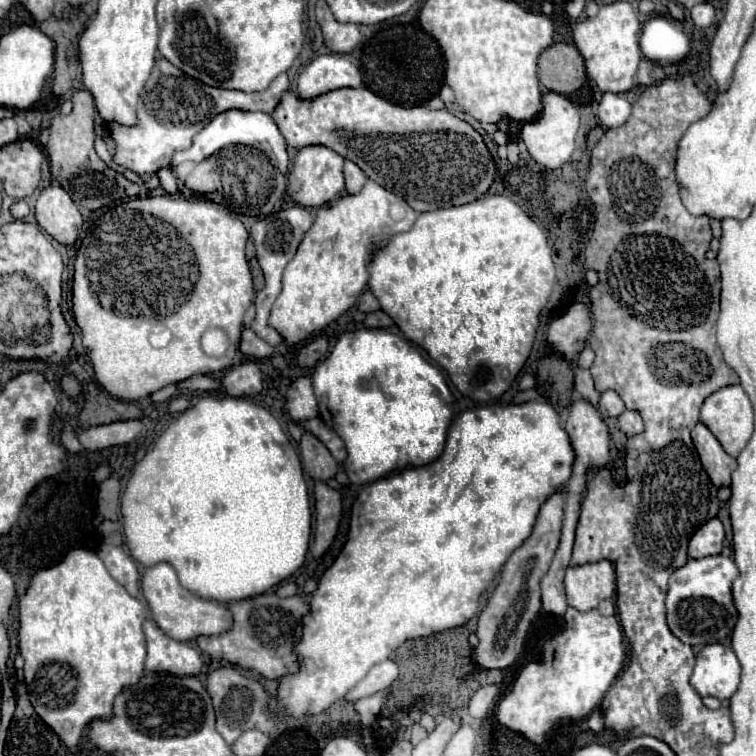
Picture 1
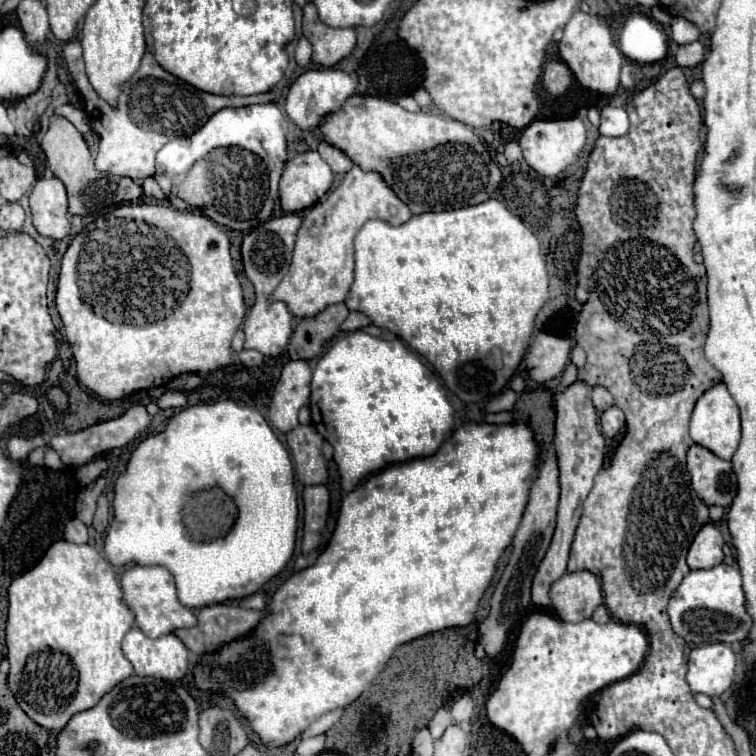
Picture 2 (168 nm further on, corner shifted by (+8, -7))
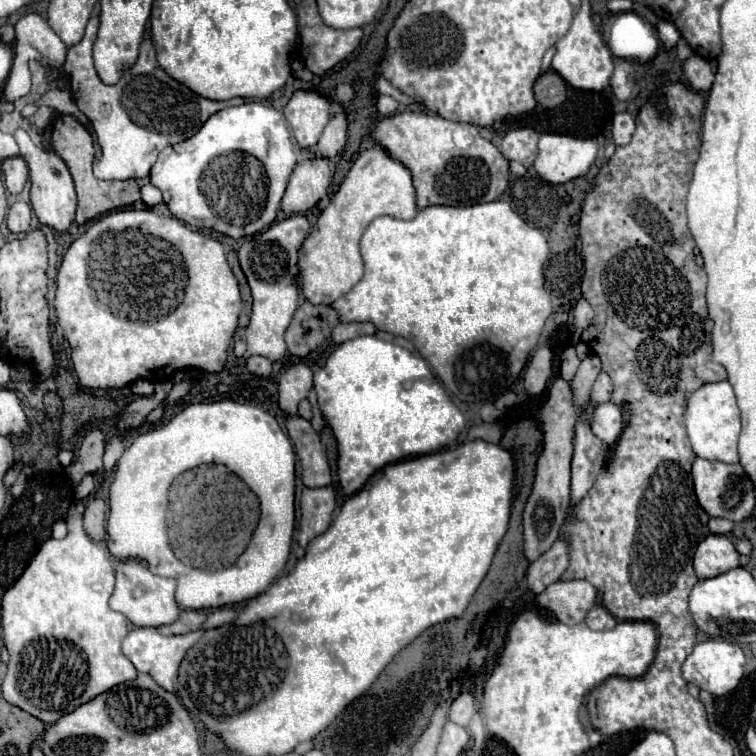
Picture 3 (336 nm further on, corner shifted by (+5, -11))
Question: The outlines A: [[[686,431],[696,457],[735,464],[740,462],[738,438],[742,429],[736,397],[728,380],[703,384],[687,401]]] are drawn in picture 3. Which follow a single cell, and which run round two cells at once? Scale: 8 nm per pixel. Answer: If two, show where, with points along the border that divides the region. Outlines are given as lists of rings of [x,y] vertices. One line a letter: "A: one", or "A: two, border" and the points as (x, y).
A: one

